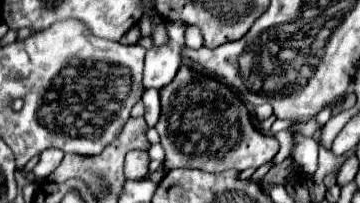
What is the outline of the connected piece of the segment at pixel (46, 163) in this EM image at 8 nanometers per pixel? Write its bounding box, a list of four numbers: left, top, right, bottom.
[31,149,63,177]

